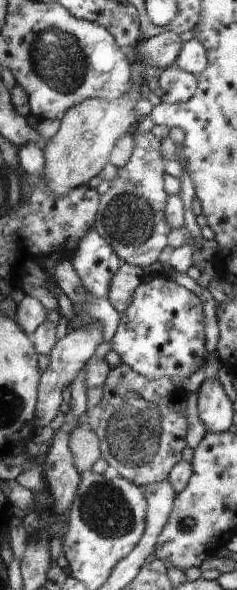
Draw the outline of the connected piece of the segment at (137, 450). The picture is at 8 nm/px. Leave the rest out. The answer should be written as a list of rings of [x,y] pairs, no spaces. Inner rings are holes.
[[[124,363],[110,371],[100,403],[89,409],[85,418],[100,440],[100,451],[114,467],[117,475],[134,482],[136,485],[154,485],[158,481],[169,479],[169,473],[182,461],[182,451],[188,445],[189,418],[187,415],[187,401],[185,392],[176,389],[171,379],[146,379],[144,375],[136,373]]]

